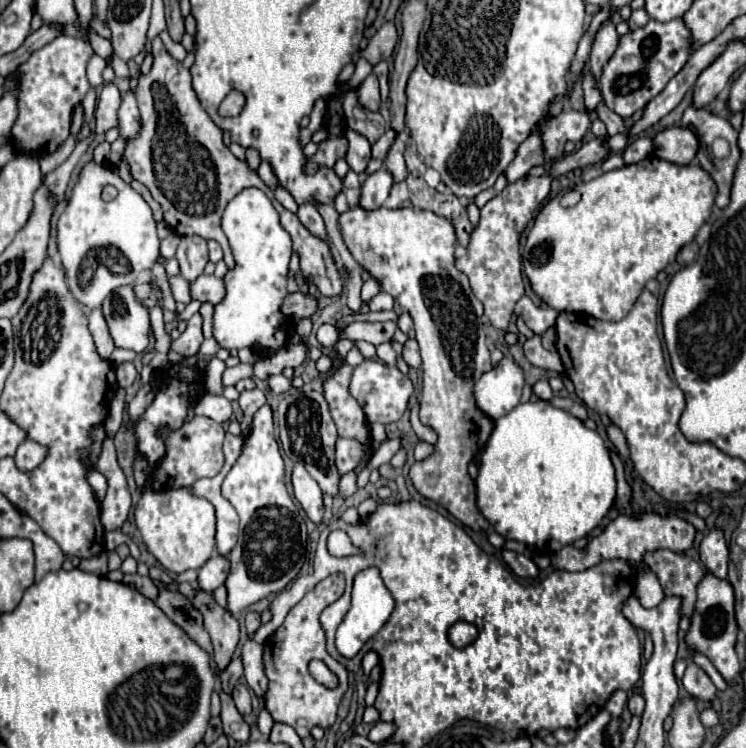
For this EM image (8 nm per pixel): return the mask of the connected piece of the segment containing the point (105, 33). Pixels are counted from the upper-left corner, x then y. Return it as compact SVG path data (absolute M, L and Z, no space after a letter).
M93 15L93 19L91 19L91 29L93 29L97 35L101 35L101 37L111 39L111 31L109 31L107 21L101 21L97 15Z

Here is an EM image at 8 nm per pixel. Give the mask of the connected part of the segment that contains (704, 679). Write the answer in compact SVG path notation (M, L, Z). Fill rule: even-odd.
M695 663L687 665L687 671L685 671L685 677L681 683L693 699L713 701L717 695L717 689L715 689L713 681L709 679L709 675L705 671L701 671L701 667L697 667Z

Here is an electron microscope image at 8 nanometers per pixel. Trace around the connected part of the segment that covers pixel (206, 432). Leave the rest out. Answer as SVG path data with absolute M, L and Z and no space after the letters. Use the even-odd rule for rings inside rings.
M193 415L179 429L161 427L159 429L159 435L165 441L165 455L155 465L155 469L151 471L149 487L153 491L191 487L193 481L197 481L201 477L215 477L221 471L221 467L223 467L223 451L221 451L221 445L223 445L225 429L217 421L213 421L209 417Z

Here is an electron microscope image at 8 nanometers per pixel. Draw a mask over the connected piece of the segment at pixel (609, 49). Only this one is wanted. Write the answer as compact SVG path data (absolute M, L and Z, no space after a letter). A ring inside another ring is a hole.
M609 21L609 25L605 25L605 29L601 29L601 33L597 33L595 43L593 43L593 51L591 51L591 59L589 59L589 73L593 75L595 81L599 81L603 67L613 57L617 43L619 43L619 37L615 31L615 25Z

